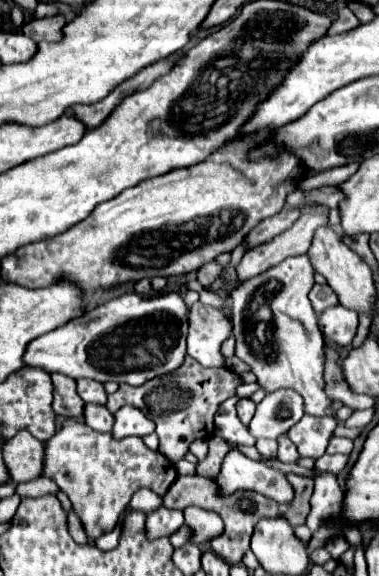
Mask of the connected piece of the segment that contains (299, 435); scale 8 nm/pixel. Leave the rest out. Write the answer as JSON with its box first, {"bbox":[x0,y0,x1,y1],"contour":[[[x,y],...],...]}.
{"bbox":[288,414,338,460],"contour":[[[304,414],[302,420],[296,426],[292,426],[292,432],[288,436],[296,444],[300,456],[318,460],[326,452],[336,426],[338,426],[336,418],[330,418],[330,416],[316,418],[316,416]]]}

